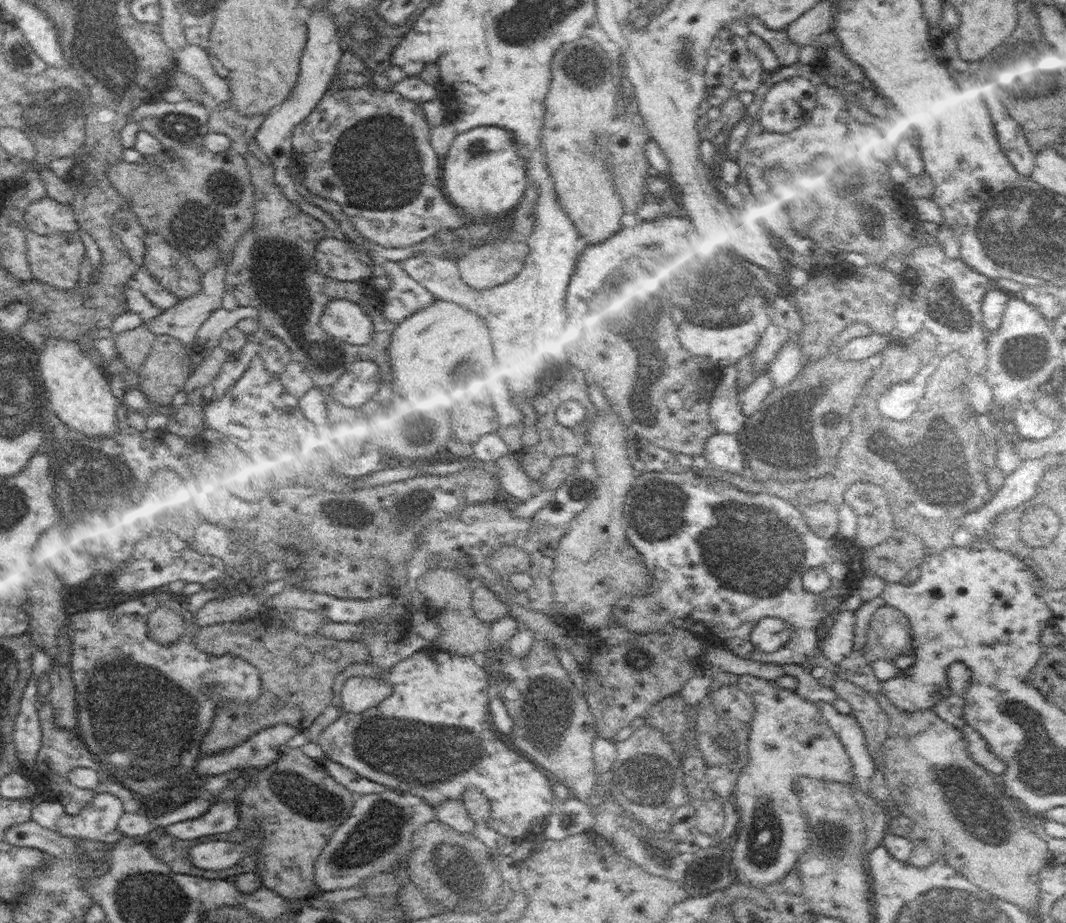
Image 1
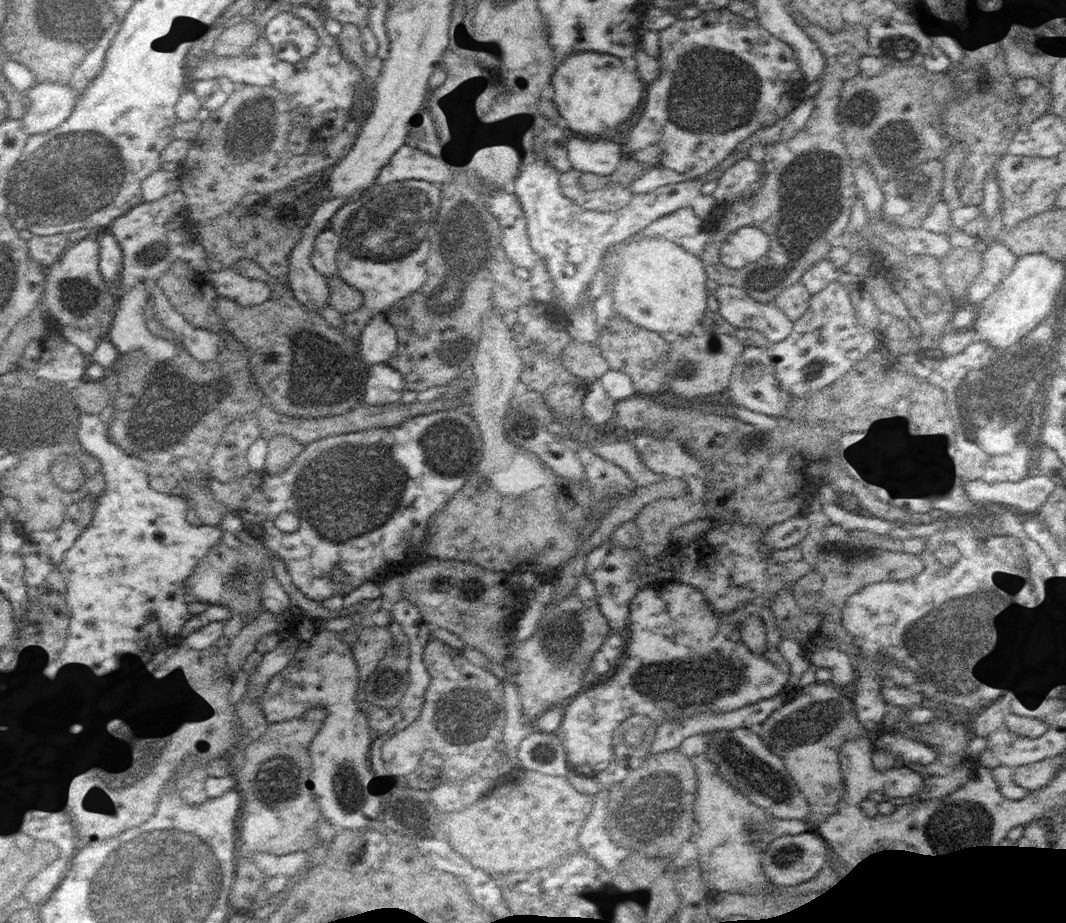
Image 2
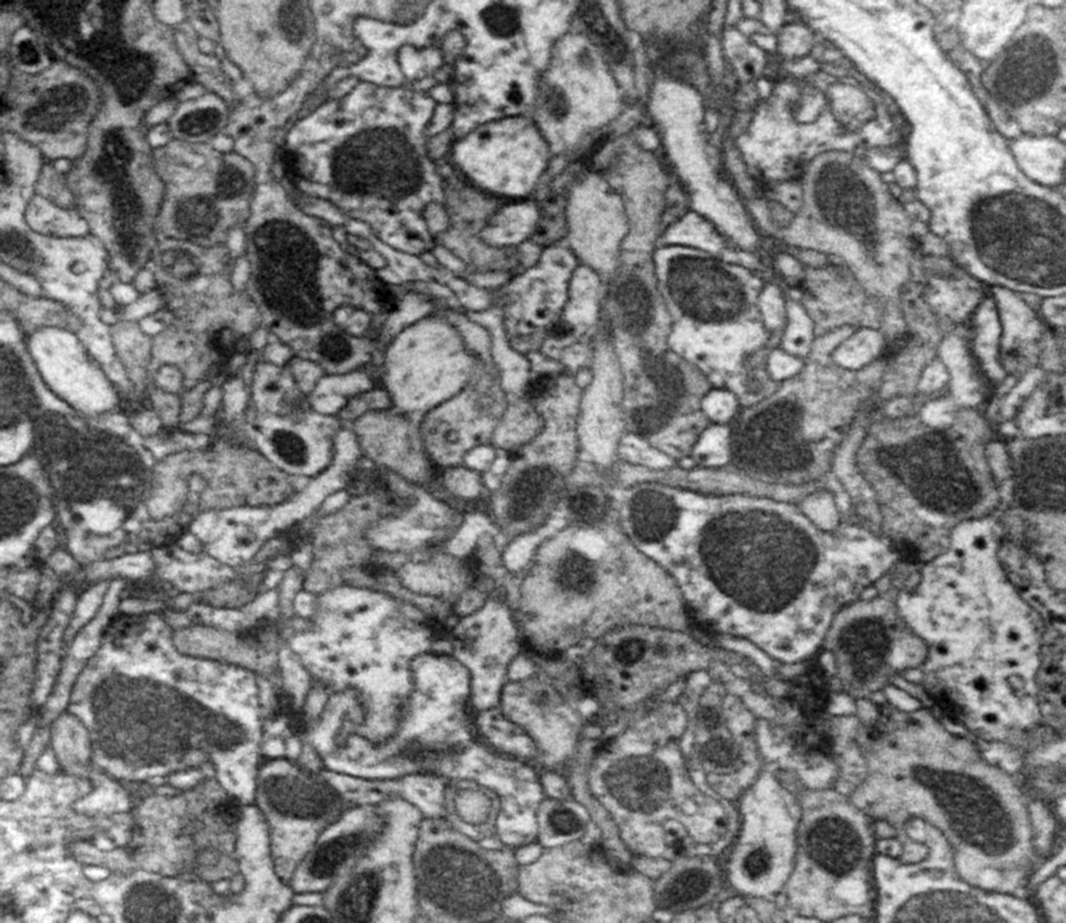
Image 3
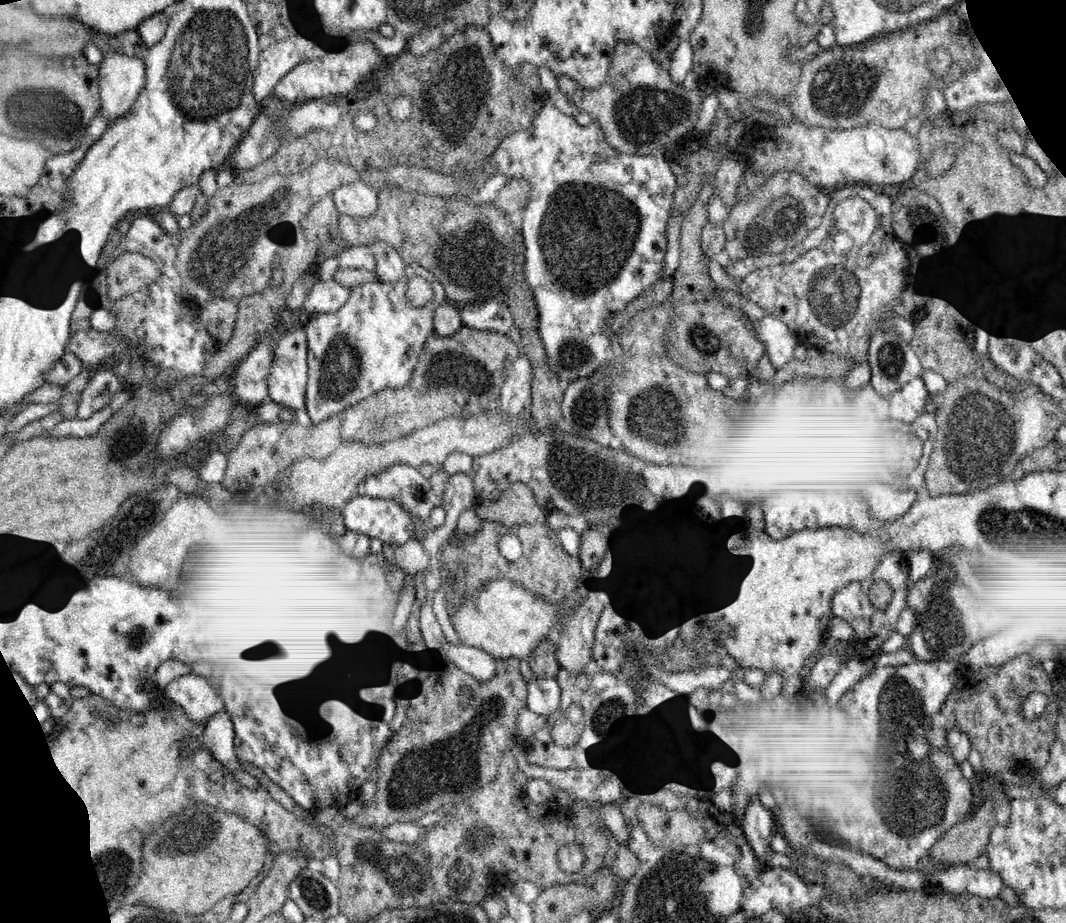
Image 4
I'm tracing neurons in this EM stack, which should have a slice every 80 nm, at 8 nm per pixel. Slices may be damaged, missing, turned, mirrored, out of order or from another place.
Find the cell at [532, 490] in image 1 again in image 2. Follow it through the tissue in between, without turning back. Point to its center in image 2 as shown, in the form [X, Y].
[599, 408]

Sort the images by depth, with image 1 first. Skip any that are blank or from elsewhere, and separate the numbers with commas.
1, 2, 3, 4

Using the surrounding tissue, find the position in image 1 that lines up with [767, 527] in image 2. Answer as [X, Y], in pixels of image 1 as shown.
[340, 597]

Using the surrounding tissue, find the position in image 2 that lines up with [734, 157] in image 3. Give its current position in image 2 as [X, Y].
[358, 92]

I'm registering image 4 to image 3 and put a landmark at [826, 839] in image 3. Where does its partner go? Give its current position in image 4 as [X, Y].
[838, 100]

